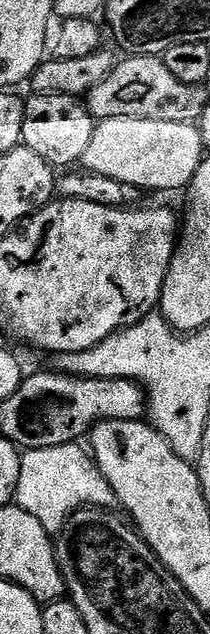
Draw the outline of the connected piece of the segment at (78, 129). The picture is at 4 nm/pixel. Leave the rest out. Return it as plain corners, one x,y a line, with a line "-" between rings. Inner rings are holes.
54,93
32,94
30,98
25,102
22,146
33,149
33,153
40,157
45,157
45,161
56,169
67,169
78,164
85,149
89,149
89,140
93,137
93,129
97,122
86,102
73,95

